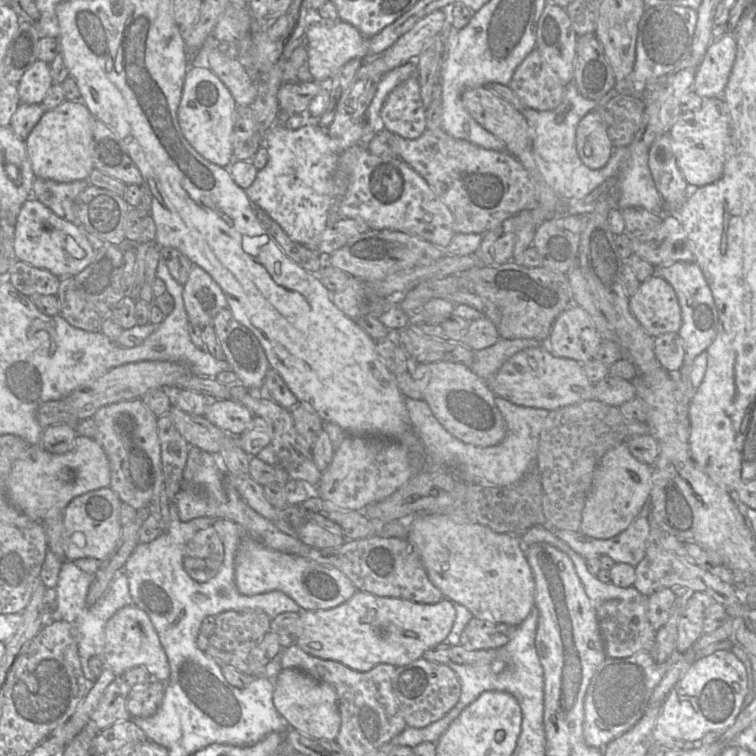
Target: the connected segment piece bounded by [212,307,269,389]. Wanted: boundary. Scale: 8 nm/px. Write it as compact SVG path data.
M228 307L218 312L212 326L238 382L247 389L260 389L269 364L254 334L234 319Z

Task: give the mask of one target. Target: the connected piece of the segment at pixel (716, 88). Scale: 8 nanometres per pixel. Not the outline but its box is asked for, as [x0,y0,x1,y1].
[693,35,737,98]

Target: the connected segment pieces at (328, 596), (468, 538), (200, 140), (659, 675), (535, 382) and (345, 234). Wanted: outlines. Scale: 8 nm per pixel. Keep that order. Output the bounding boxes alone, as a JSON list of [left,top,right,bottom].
[[234,535,357,611],[406,514,535,625],[177,64,237,167],[583,650,676,748],[487,346,594,411],[304,218,369,255]]

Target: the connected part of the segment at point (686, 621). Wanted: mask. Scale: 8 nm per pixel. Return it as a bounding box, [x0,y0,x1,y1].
[676,592,716,652]

